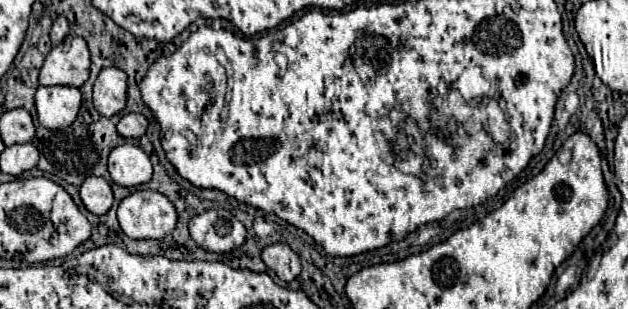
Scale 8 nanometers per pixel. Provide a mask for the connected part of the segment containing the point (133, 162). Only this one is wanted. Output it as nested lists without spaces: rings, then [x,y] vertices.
[[[120,145],[108,157],[108,171],[114,183],[122,187],[136,187],[152,179],[152,161],[138,145]]]

